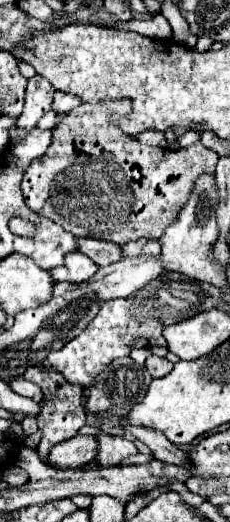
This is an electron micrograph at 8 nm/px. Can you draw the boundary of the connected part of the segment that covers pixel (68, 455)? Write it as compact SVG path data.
M75 436L59 446L53 446L49 452L47 464L65 470L65 468L79 468L87 466L97 456L97 442L93 436Z

